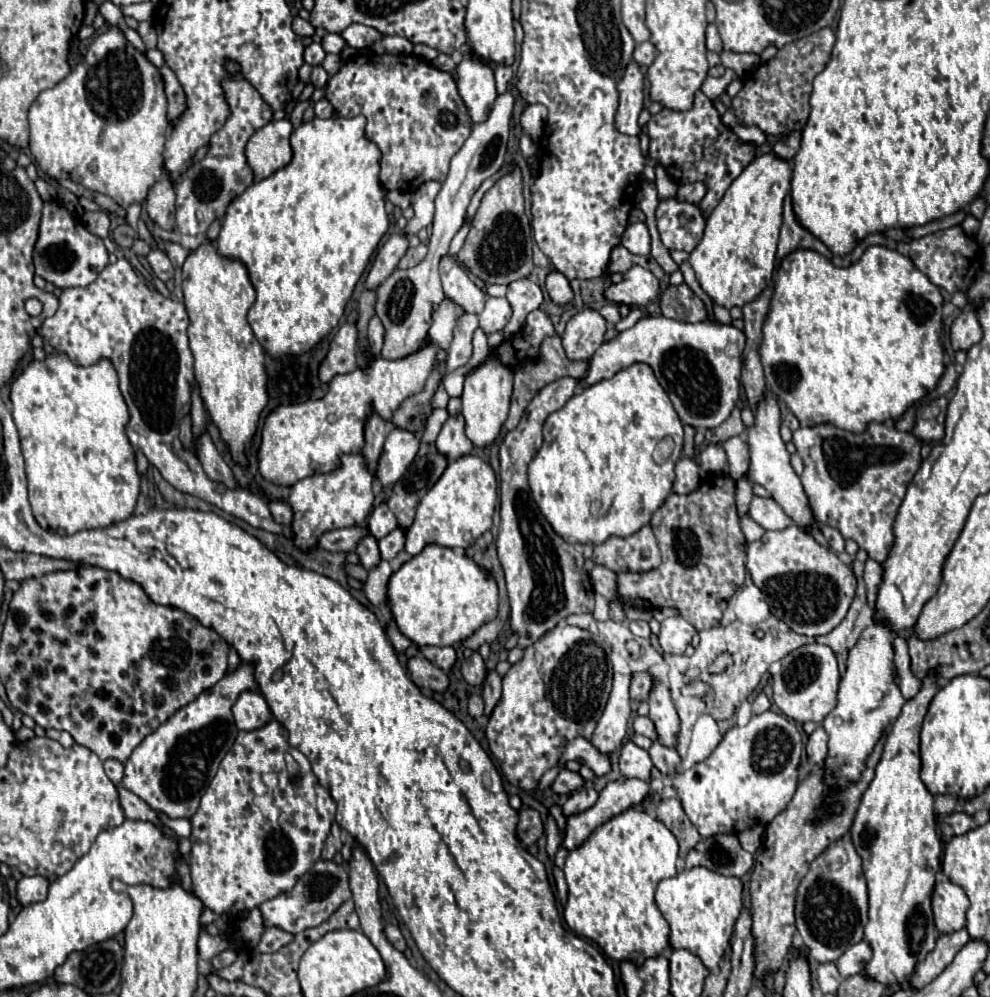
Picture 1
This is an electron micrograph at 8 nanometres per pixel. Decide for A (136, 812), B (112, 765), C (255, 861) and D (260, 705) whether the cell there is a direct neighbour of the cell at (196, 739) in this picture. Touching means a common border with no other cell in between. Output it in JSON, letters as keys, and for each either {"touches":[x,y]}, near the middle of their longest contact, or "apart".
{"A":{"touches":[139,797]},"B":{"touches":[122,774]},"C":{"touches":[213,776]},"D":{"touches":[235,702]}}

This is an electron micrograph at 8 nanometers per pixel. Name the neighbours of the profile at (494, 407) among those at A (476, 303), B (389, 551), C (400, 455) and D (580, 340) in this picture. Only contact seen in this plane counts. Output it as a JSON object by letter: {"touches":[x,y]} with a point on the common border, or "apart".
{"A":"apart","B":"apart","C":"apart","D":"apart"}

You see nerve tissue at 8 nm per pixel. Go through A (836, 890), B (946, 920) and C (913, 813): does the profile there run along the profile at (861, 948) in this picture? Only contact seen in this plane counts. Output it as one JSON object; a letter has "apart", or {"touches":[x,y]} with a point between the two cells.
{"A":{"touches":[849,947]},"B":"apart","C":{"touches":[872,953]}}

